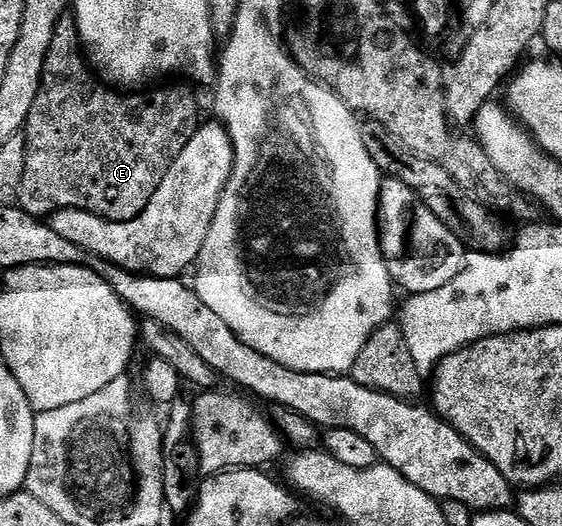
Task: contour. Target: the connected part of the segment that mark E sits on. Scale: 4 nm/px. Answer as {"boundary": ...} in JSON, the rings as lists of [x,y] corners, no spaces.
{"boundary":[[[66,16],[59,20],[55,28],[55,36],[51,36],[51,48],[47,52],[47,60],[43,60],[43,72],[41,73],[41,83],[39,92],[35,96],[35,104],[31,104],[31,112],[25,121],[25,147],[27,148],[27,168],[23,168],[23,184],[19,184],[19,196],[16,205],[21,207],[23,212],[27,212],[33,218],[42,220],[48,219],[55,212],[66,210],[67,208],[79,208],[83,212],[91,212],[100,218],[106,218],[112,222],[130,222],[135,220],[151,204],[151,196],[155,196],[155,188],[163,181],[163,176],[167,176],[171,164],[187,148],[187,140],[195,136],[199,125],[197,119],[197,98],[185,86],[165,86],[162,90],[150,89],[148,92],[122,92],[117,88],[110,88],[104,82],[98,80],[92,69],[87,65],[87,59],[83,53],[81,37],[77,31],[76,17]]]}

